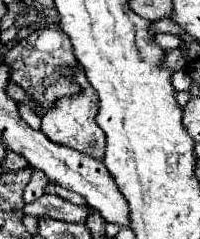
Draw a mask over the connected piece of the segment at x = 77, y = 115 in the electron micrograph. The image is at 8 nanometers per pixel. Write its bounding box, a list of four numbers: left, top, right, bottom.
[42,66,106,160]

